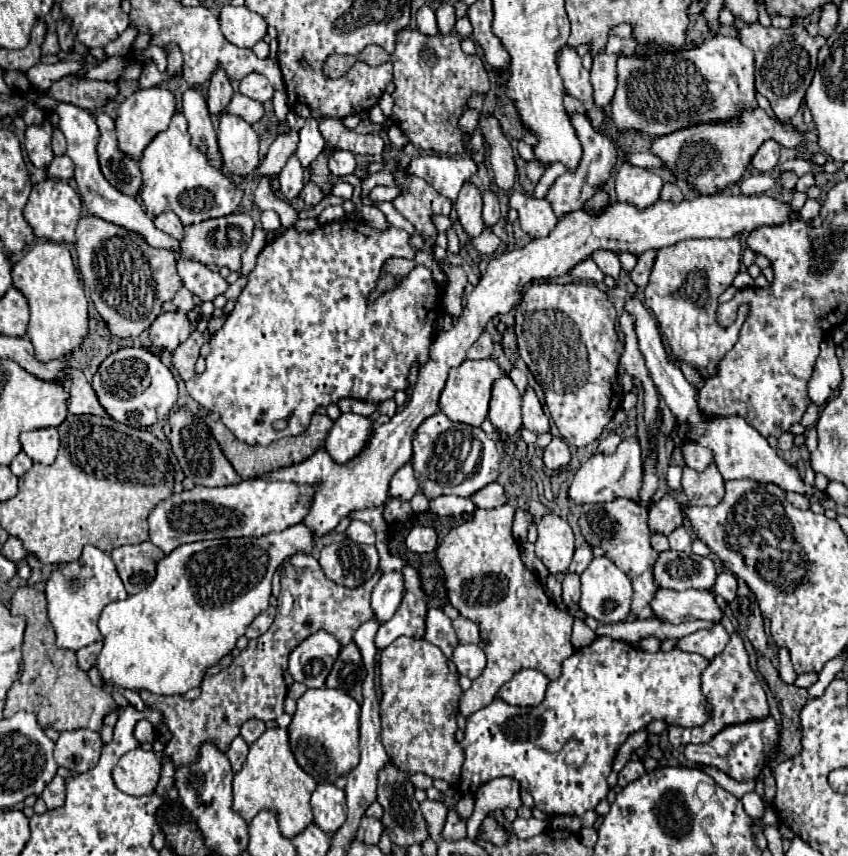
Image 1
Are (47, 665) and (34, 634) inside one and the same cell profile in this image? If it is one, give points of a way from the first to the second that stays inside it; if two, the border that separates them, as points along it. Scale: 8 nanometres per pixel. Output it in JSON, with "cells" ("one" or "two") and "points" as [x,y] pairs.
{"cells":"one","points":[[41,650]]}

